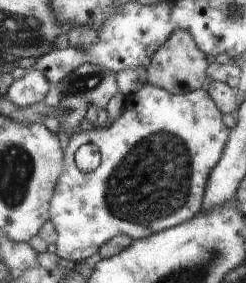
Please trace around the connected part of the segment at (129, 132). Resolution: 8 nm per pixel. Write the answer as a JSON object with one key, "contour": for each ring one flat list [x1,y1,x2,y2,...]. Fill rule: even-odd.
{"contour":[[146,84,140,91,137,91,137,93,125,96,125,101,123,101,123,113,121,113,121,117,119,117,117,121,111,122,111,127,104,126,102,128,96,128,94,126,85,126,79,129,75,134,72,134,69,143,67,143,67,147,64,149,63,174,59,177,52,201,50,202,49,221,53,222,57,233,57,240,54,243,55,249,57,250,55,254,60,258,71,260,79,265,98,256,98,248,117,235,128,236,131,240,149,238,151,235,160,233,165,229,173,228,181,223,190,221,193,217,198,215,202,210,202,202,209,175,213,167,217,166,219,159,222,157,230,133,229,129,223,123,222,116,223,114,219,112,213,99,201,88,186,94,171,94,152,84],[84,144,95,145,100,152,99,167,97,167,95,171,88,173,79,171,73,160,75,151]]}

